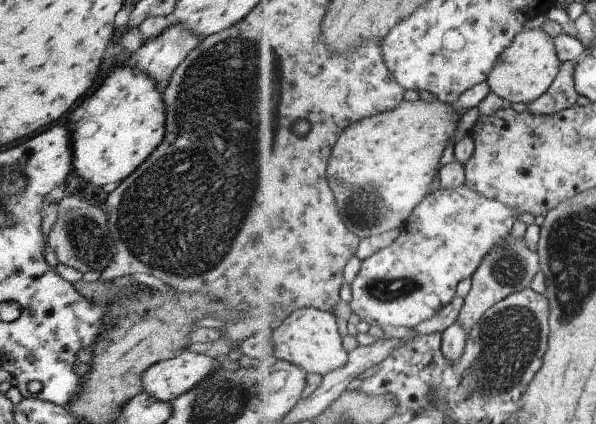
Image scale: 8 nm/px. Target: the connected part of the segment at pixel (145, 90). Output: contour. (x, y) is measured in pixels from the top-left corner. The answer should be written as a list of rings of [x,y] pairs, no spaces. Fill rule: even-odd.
[[[133,65],[116,66],[106,75],[96,91],[82,98],[70,113],[72,169],[86,183],[99,188],[122,182],[164,137],[164,103],[156,83]]]

